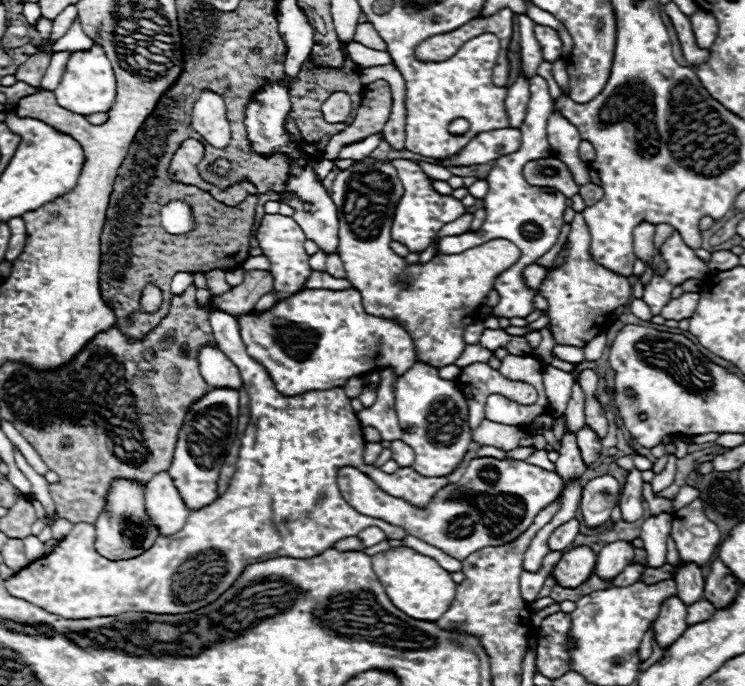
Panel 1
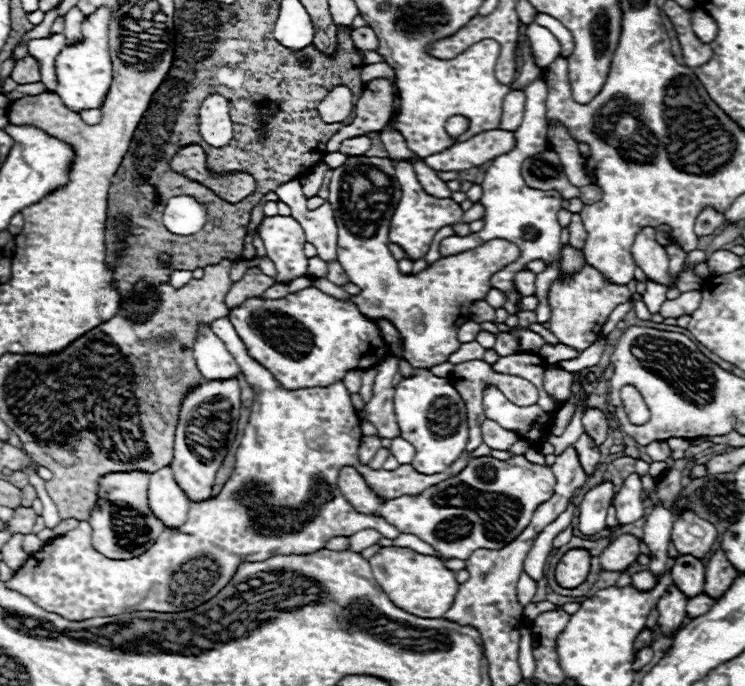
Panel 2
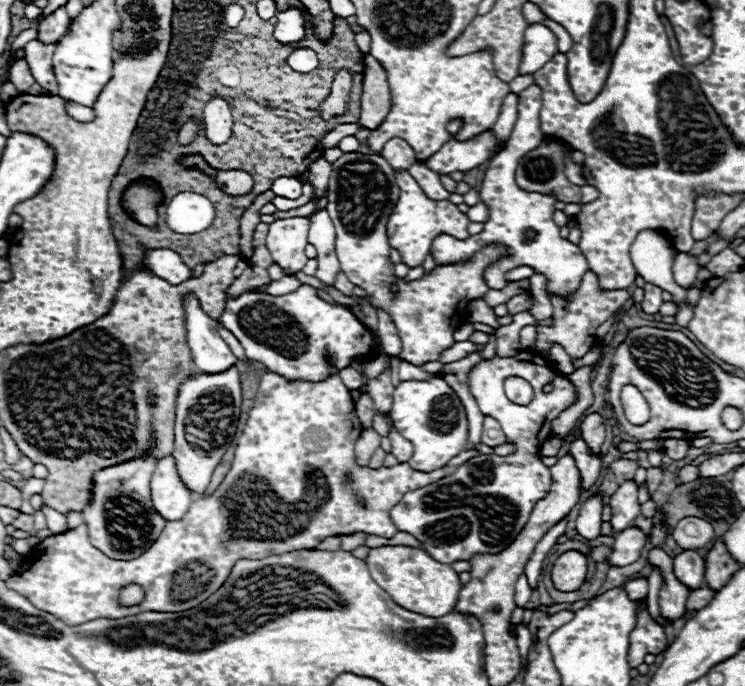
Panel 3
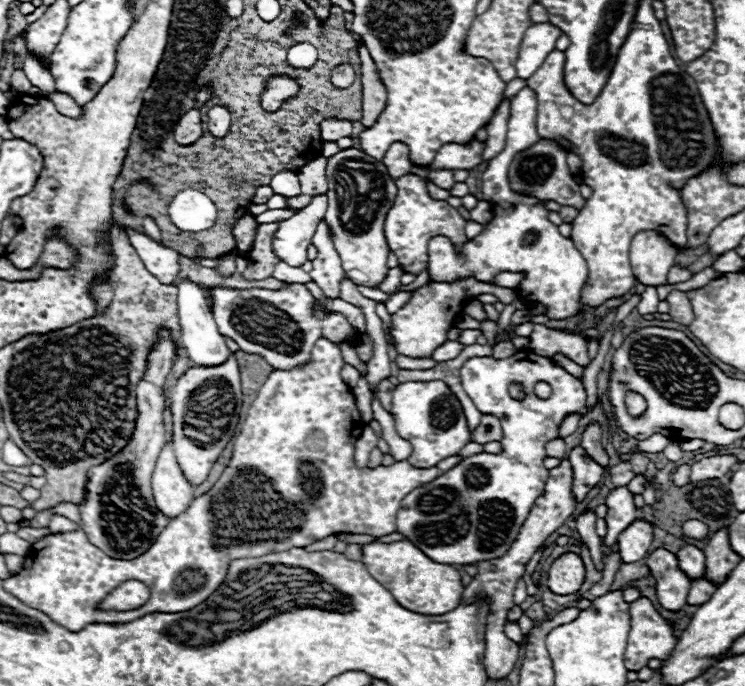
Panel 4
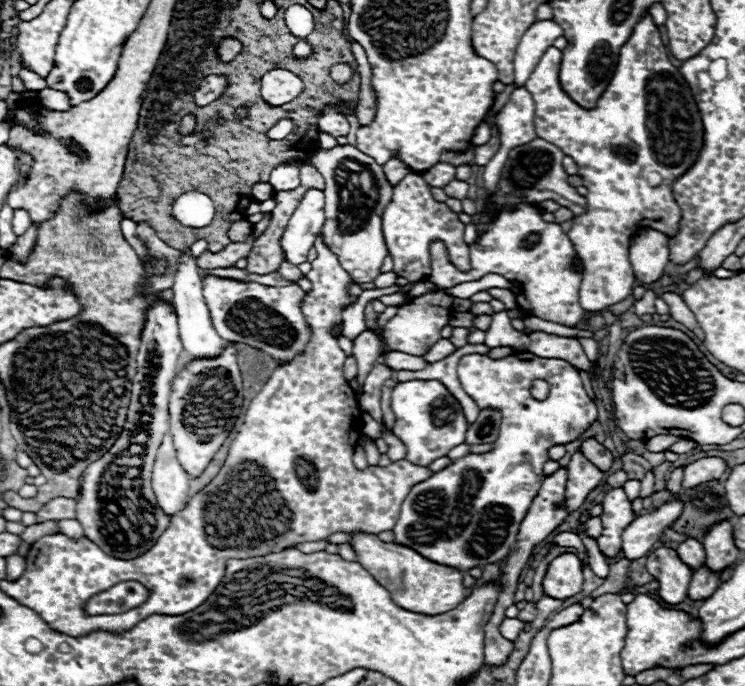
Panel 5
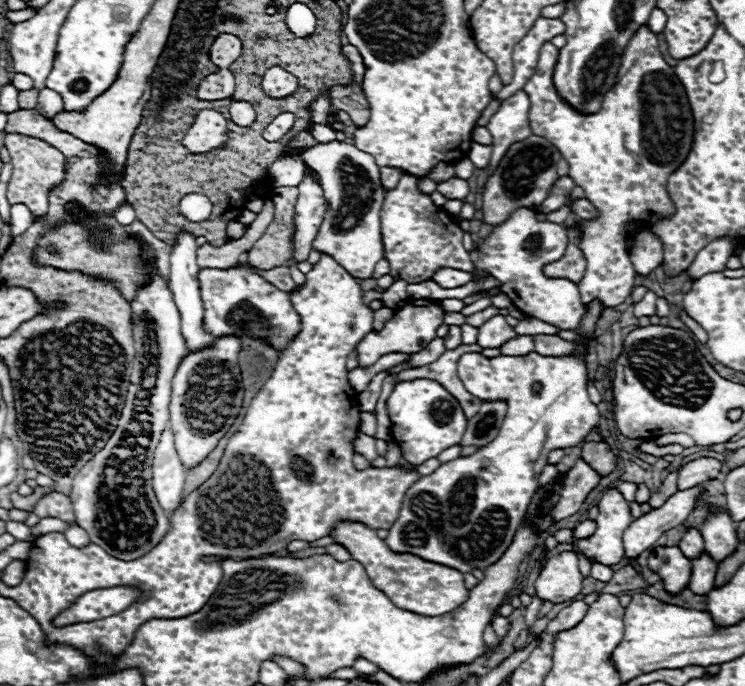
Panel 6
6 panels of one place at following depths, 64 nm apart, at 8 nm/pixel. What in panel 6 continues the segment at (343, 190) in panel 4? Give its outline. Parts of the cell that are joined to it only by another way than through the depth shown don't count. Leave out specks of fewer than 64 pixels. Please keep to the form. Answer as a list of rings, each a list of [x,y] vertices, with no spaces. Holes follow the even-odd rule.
[[[330,142],[316,144],[302,154],[306,166],[314,168],[322,180],[324,198],[328,202],[326,218],[314,240],[314,248],[332,254],[340,266],[344,266],[354,278],[366,280],[372,276],[374,266],[384,258],[382,234],[380,234],[380,210],[386,198],[386,190],[380,182],[380,168],[370,154],[364,154],[354,144]]]

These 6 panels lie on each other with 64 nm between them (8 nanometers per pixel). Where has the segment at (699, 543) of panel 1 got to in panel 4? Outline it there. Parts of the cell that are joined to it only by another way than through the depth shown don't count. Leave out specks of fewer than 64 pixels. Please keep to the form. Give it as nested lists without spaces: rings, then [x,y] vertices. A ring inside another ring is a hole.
[[[688,520],[688,522],[684,522],[684,526],[682,526],[682,534],[688,536],[688,538],[694,538],[694,540],[706,540],[708,534],[710,534],[710,530],[708,530],[708,526],[706,526],[704,522],[700,522],[700,520]]]

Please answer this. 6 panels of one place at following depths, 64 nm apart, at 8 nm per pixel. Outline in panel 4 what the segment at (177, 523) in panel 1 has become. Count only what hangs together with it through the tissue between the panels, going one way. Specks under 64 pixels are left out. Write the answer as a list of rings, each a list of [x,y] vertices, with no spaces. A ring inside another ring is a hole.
[[[166,444],[158,456],[152,474],[152,494],[156,508],[168,518],[176,518],[184,510],[188,510],[190,502],[194,500],[194,488],[180,472],[170,444]]]

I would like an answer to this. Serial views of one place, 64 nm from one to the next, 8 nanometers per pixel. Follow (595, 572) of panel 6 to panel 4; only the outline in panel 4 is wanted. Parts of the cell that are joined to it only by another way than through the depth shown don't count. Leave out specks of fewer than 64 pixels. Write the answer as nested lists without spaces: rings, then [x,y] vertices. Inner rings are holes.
[[[584,510],[578,518],[576,518],[576,530],[582,538],[582,542],[588,546],[592,560],[596,564],[598,570],[602,570],[602,548],[600,548],[600,536],[596,534],[596,514],[594,510]]]

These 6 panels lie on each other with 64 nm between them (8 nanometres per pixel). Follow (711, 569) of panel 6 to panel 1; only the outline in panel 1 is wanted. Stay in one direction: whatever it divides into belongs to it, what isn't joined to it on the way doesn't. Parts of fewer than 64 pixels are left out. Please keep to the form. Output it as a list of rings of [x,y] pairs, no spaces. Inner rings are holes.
[[[700,600],[692,606],[688,606],[688,626],[694,626],[698,622],[706,622],[714,616],[714,606],[708,600]]]

